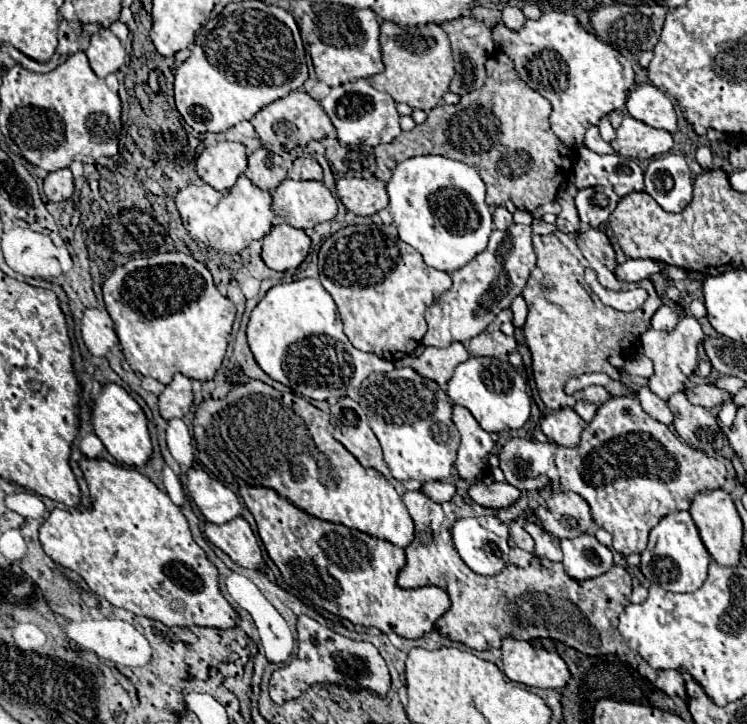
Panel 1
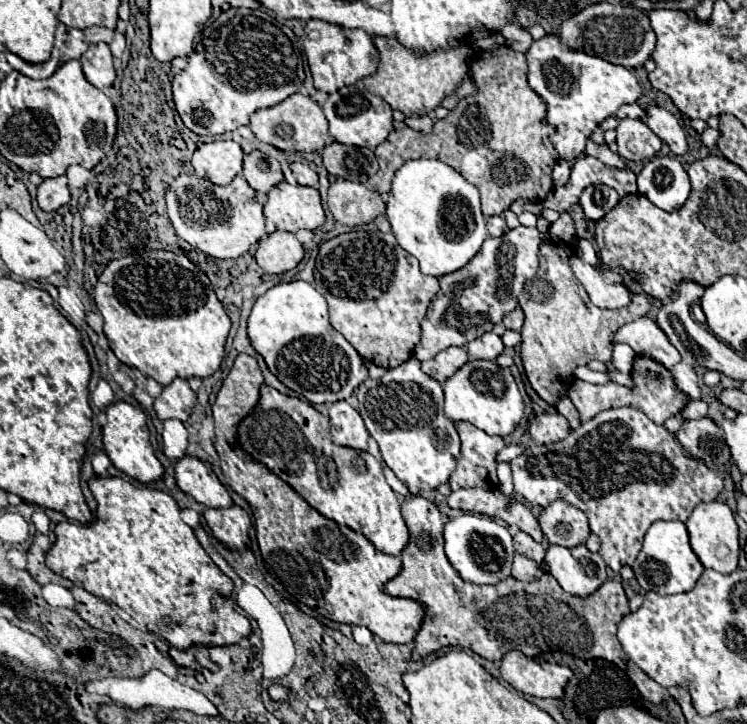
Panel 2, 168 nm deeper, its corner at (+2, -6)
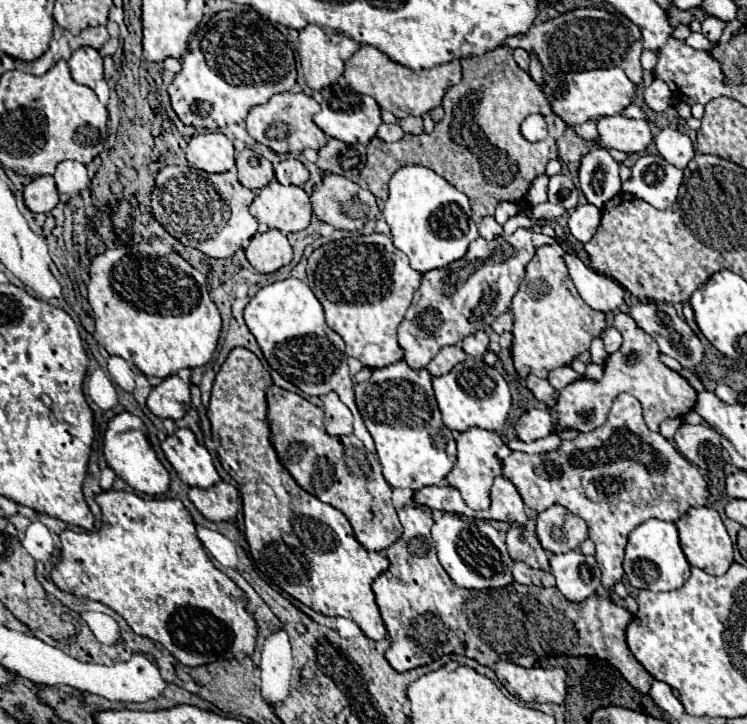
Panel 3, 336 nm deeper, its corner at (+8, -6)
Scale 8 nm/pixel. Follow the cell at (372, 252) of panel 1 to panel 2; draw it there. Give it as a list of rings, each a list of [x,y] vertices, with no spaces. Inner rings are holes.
[[[353,230],[321,244],[315,262],[315,288],[329,304],[331,326],[341,332],[365,360],[383,368],[395,368],[411,358],[411,352],[421,336],[419,324],[425,318],[431,300],[439,292],[439,280],[421,274],[417,258],[399,246],[393,232],[383,234],[379,230]]]

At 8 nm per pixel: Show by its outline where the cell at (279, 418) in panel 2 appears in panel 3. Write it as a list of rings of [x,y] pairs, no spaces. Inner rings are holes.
[[[277,386],[267,388],[267,422],[271,426],[271,444],[285,470],[311,496],[341,510],[365,550],[381,552],[401,538],[403,526],[391,504],[391,486],[383,478],[377,458],[357,436],[345,436],[343,442],[329,436],[323,428],[321,408]]]

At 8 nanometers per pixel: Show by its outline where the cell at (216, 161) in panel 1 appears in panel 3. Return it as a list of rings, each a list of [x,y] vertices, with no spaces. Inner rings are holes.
[[[199,134],[193,136],[187,144],[187,162],[193,168],[221,174],[235,172],[235,150],[233,142],[225,134]]]

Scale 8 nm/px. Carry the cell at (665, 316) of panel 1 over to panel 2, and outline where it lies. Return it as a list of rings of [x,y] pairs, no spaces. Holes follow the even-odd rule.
[[[647,316],[621,326],[621,330],[613,334],[613,344],[617,342],[629,344],[639,356],[653,358],[665,368],[673,368],[681,360],[677,348],[669,342],[665,332]]]

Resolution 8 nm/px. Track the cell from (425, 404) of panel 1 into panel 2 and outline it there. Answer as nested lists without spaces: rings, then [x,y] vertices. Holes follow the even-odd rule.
[[[409,358],[397,368],[389,368],[385,376],[377,380],[365,380],[357,390],[359,400],[359,414],[365,420],[365,426],[369,434],[377,440],[381,448],[381,456],[387,462],[387,466],[395,472],[395,476],[409,488],[411,494],[431,492],[439,484],[445,484],[455,470],[455,455],[460,454],[460,438],[454,422],[451,422],[443,412],[443,388],[437,380],[427,376],[421,370],[421,362],[417,358]]]

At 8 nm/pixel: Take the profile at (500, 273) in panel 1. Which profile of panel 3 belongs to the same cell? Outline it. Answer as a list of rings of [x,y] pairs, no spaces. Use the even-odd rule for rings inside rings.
[[[527,228],[493,240],[479,236],[459,262],[423,274],[413,304],[399,326],[399,344],[405,352],[405,362],[411,368],[425,368],[443,346],[459,344],[463,338],[491,326],[499,314],[509,310],[511,298],[525,278],[525,268],[535,250],[535,232]]]

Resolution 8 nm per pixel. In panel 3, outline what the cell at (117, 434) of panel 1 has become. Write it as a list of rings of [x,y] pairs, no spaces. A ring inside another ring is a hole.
[[[119,412],[115,414],[105,430],[105,438],[103,438],[103,454],[107,464],[111,466],[111,470],[125,480],[131,488],[157,496],[163,494],[169,488],[169,472],[165,470],[165,466],[157,460],[149,440],[147,440],[147,428],[141,422],[141,418],[137,418],[131,412]]]

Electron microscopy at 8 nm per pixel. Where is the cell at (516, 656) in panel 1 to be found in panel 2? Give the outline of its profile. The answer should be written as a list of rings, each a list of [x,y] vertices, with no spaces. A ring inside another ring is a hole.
[[[519,650],[507,652],[501,660],[501,678],[517,692],[535,698],[563,698],[563,688],[571,676],[571,668],[535,662]]]

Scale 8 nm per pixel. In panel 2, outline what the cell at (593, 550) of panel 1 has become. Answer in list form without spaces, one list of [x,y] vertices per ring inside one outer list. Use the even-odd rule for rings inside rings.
[[[583,544],[575,548],[549,546],[545,554],[545,570],[557,578],[565,592],[575,596],[589,596],[607,580],[603,558],[589,552]]]

